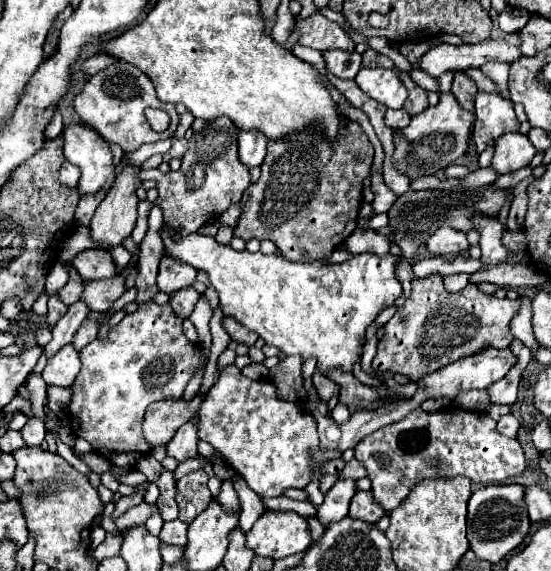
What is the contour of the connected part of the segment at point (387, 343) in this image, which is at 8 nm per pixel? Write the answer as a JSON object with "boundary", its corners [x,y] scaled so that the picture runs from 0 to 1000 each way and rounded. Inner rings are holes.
{"boundary":[[[802,483],[751,487],[748,515],[733,536],[697,571],[701,585],[686,599],[679,623],[679,648],[708,648],[715,655],[737,655],[748,669],[791,651],[795,644],[828,634],[831,627],[857,623],[860,616],[889,609],[915,613],[933,595],[926,581],[926,560],[944,543],[947,525],[907,525],[868,508],[864,497],[849,497],[842,508],[817,515],[806,504]]]}

